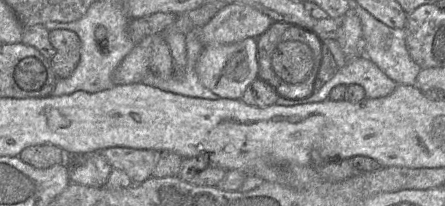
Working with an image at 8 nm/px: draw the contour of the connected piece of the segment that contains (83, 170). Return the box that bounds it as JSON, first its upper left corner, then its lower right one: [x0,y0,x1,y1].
[70,152,112,188]

